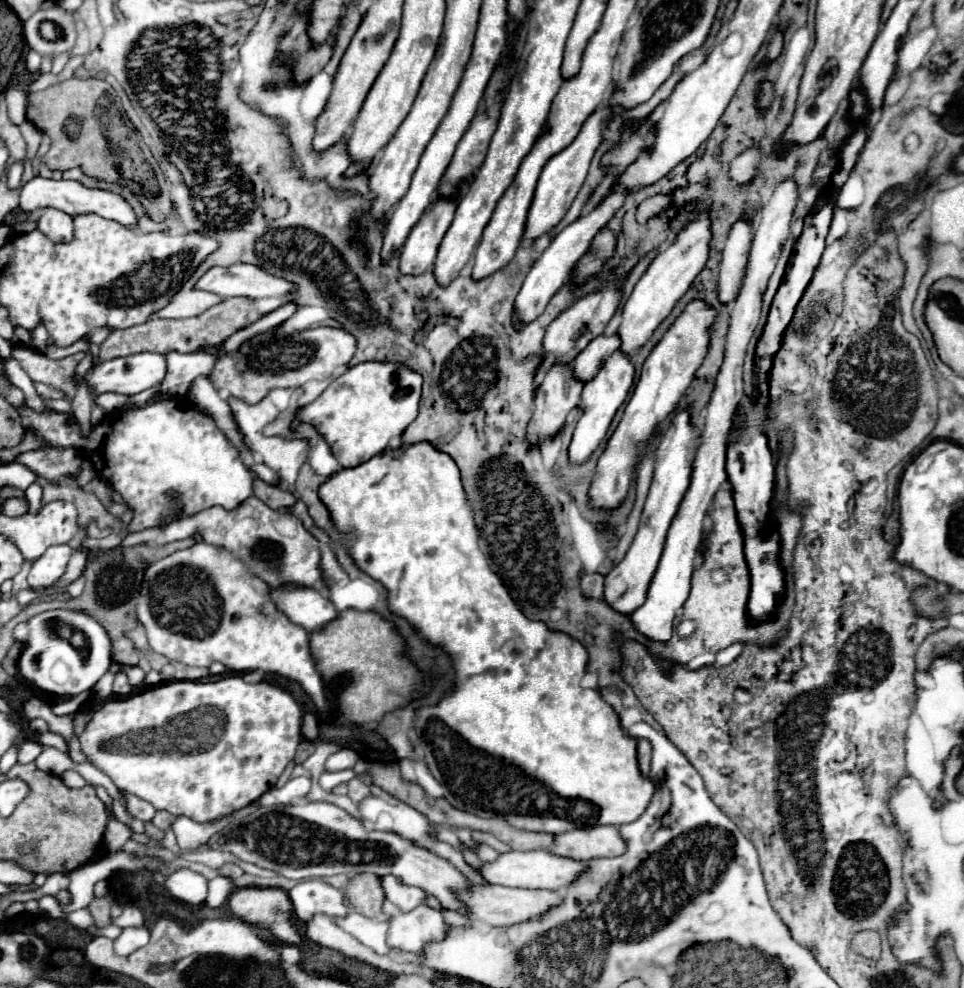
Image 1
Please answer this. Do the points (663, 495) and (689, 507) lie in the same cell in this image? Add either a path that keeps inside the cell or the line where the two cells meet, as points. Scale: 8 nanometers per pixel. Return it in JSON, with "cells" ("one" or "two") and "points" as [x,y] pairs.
{"cells":"two","points":[[652,578],[661,558],[670,524],[678,513],[680,502],[690,485],[692,473],[690,460],[697,448],[701,430]]}

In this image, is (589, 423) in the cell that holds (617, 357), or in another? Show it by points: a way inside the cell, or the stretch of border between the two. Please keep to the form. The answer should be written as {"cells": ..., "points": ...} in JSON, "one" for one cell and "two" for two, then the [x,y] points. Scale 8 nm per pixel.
{"cells":"one","points":[[613,397],[589,422]]}

